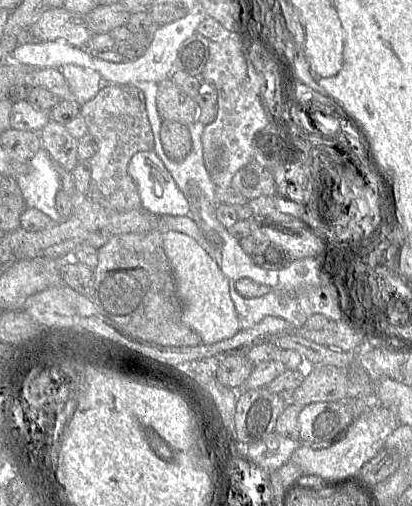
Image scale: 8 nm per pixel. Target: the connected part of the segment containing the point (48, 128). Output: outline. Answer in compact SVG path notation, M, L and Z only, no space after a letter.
M49 120L41 129L42 147L50 158L65 168L73 171L80 159L77 155L77 140L66 130L65 126Z

